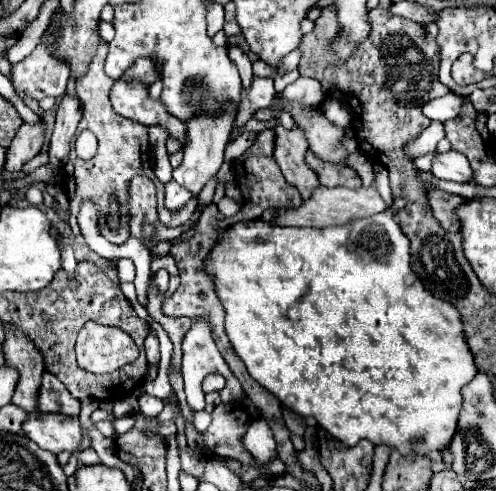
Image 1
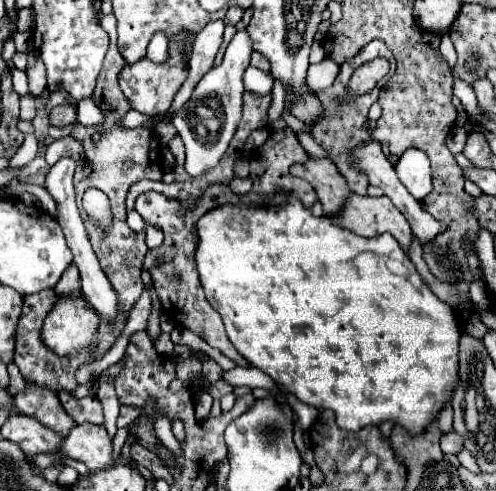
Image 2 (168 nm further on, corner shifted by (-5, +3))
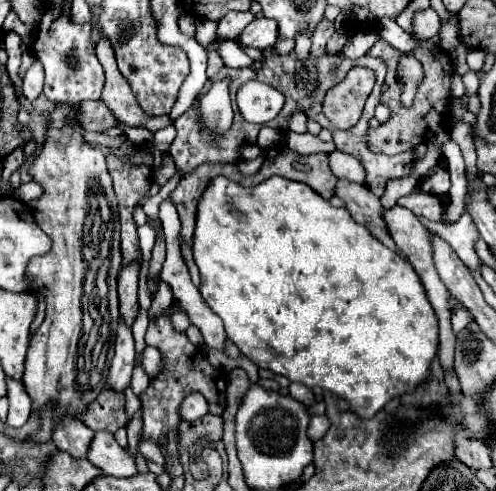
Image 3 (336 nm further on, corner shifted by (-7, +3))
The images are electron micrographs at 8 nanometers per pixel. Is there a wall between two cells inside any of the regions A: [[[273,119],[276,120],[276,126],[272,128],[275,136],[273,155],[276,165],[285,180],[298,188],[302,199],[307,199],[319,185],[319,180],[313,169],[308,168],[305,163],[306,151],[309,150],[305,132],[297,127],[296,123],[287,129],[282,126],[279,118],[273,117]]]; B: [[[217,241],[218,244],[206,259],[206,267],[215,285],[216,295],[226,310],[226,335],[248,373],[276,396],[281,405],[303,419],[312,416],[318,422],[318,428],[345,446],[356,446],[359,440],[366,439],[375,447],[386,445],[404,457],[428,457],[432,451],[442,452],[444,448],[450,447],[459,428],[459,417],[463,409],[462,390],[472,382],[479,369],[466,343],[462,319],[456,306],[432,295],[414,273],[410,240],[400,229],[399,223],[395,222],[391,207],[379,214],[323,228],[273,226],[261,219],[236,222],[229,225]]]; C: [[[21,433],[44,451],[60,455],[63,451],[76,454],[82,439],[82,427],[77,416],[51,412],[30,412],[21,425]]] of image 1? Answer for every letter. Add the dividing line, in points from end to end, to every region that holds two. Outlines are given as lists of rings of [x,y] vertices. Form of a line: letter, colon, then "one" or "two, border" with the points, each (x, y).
A: one
B: one
C: one

